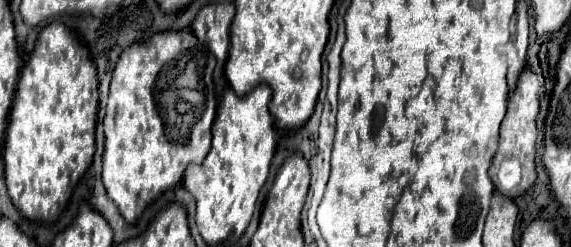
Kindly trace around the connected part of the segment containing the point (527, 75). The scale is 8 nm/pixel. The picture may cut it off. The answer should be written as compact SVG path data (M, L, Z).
M526 66L524 72L520 72L520 80L516 82L516 88L508 94L508 110L500 126L498 150L490 164L490 178L494 182L494 188L508 198L516 198L524 194L536 180L534 154L536 154L536 116L540 110L538 94L540 94L538 76L530 66Z

